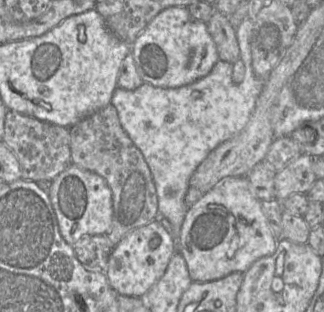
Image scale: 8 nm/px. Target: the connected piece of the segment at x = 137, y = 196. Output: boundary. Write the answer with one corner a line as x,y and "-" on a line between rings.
110,103
69,128
71,164
101,176
112,193
112,227
107,238
113,245
132,230
158,216
158,198
150,169
134,142
122,128
116,108

